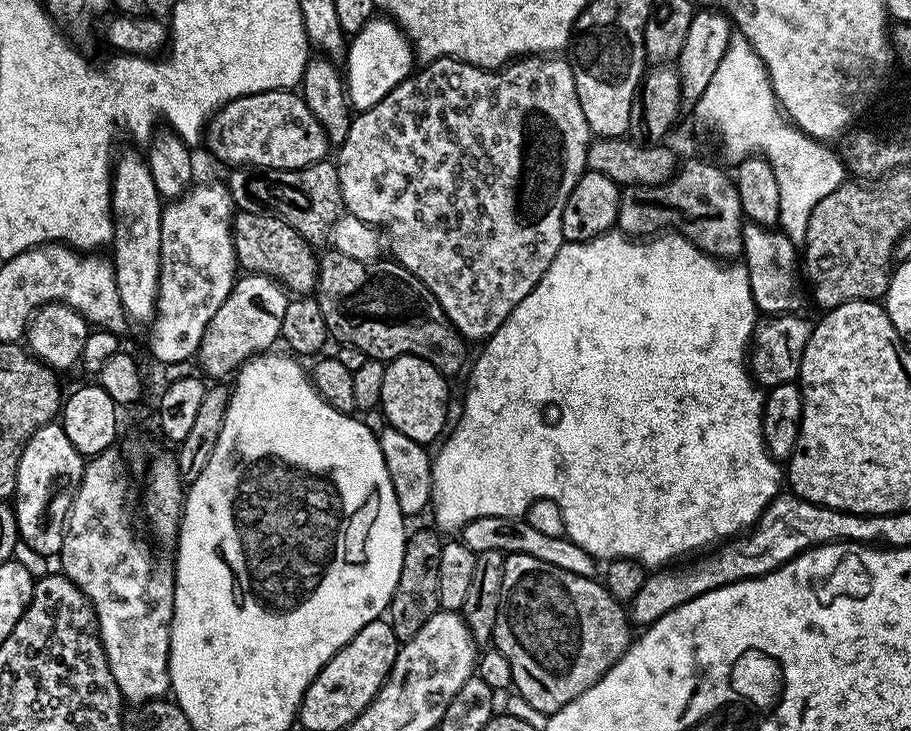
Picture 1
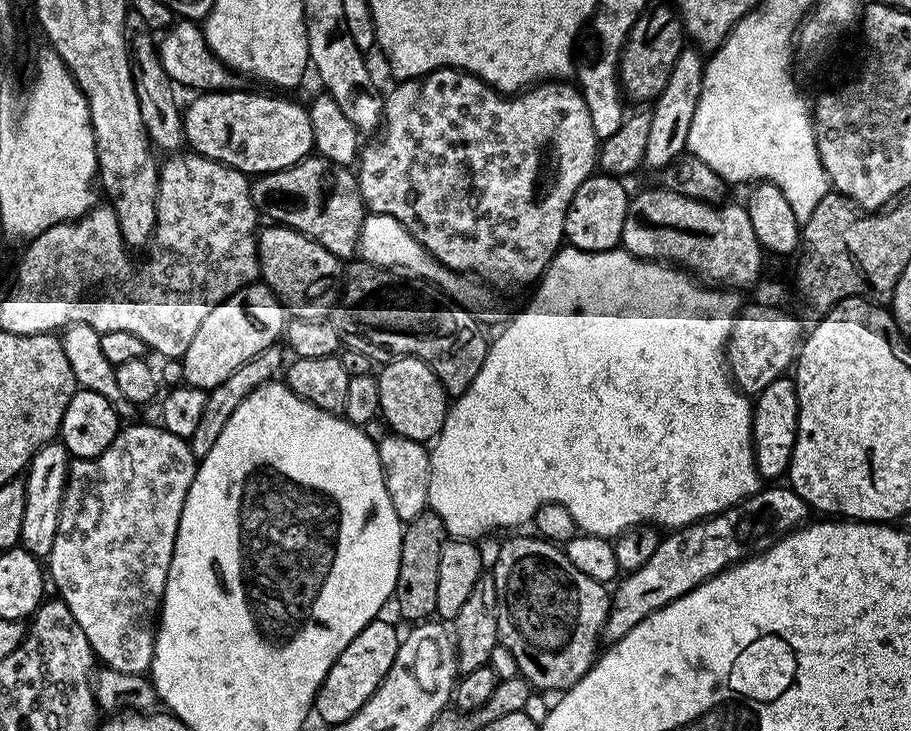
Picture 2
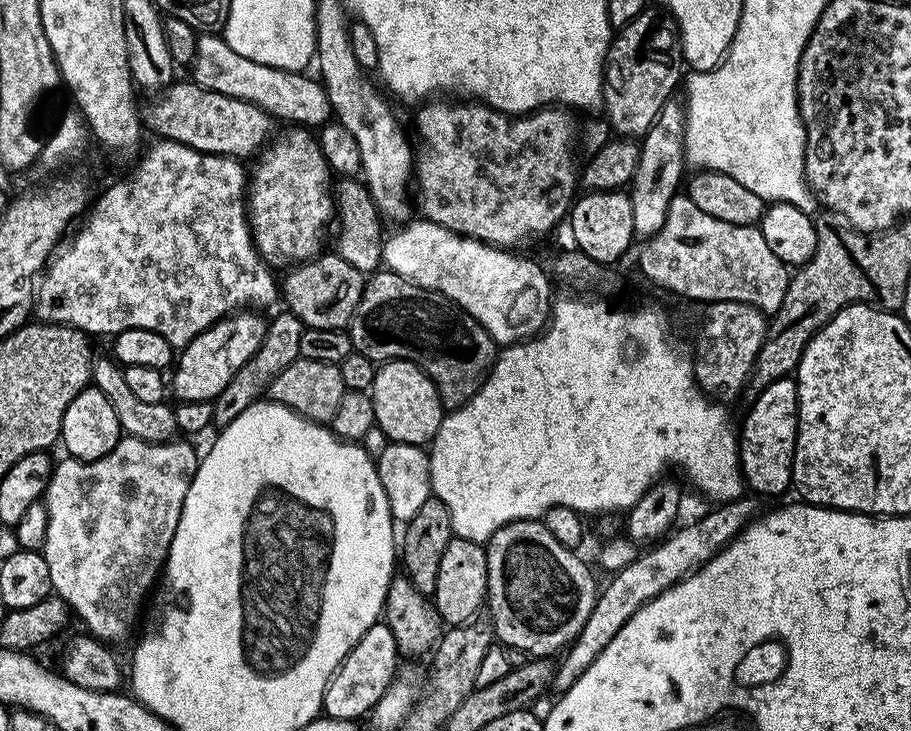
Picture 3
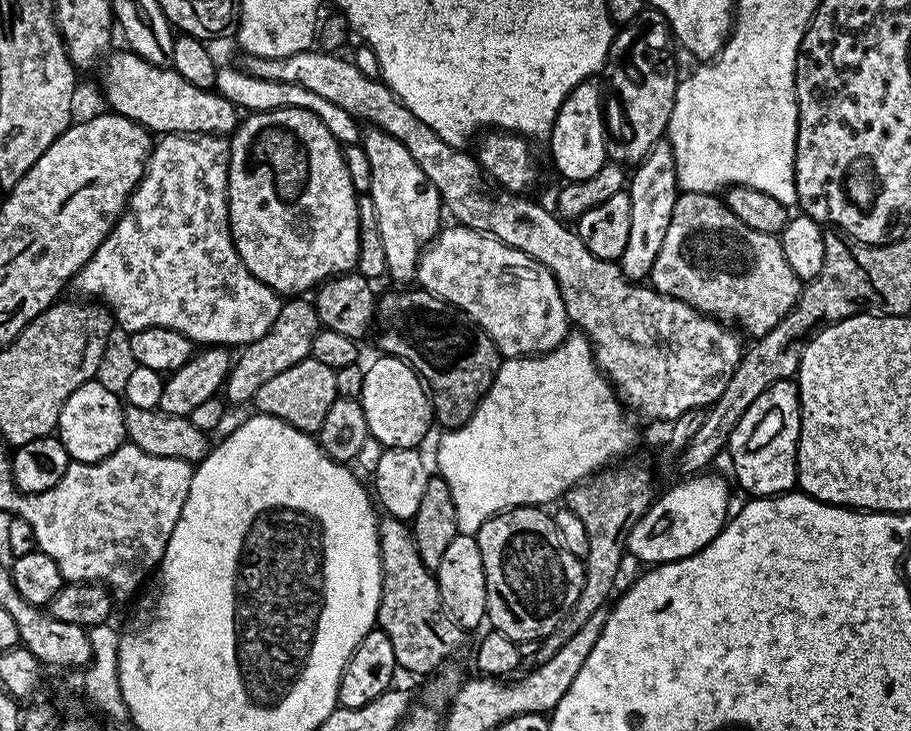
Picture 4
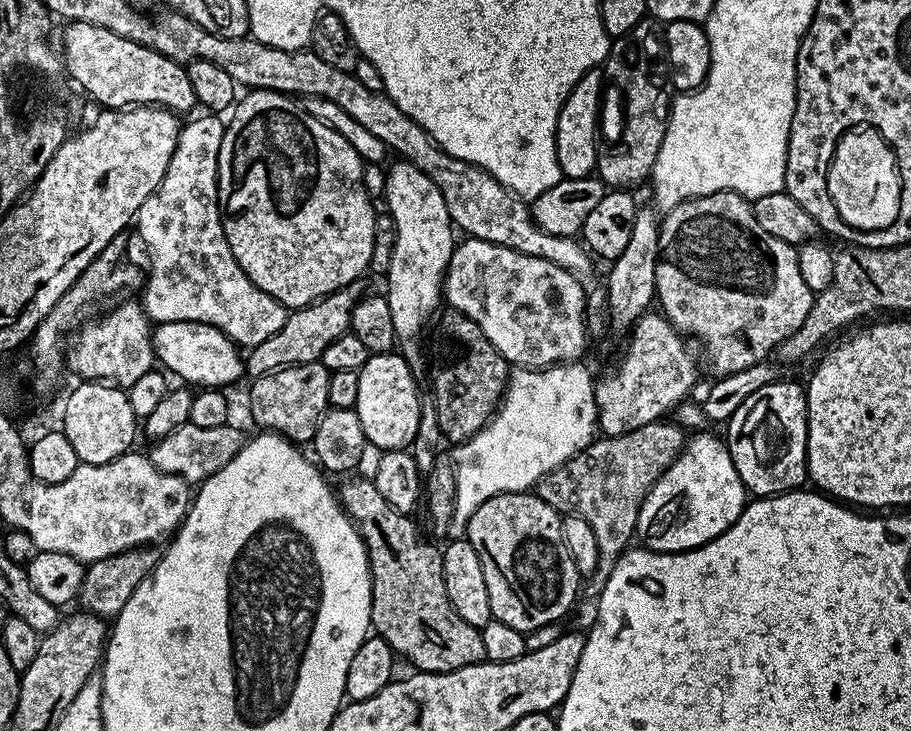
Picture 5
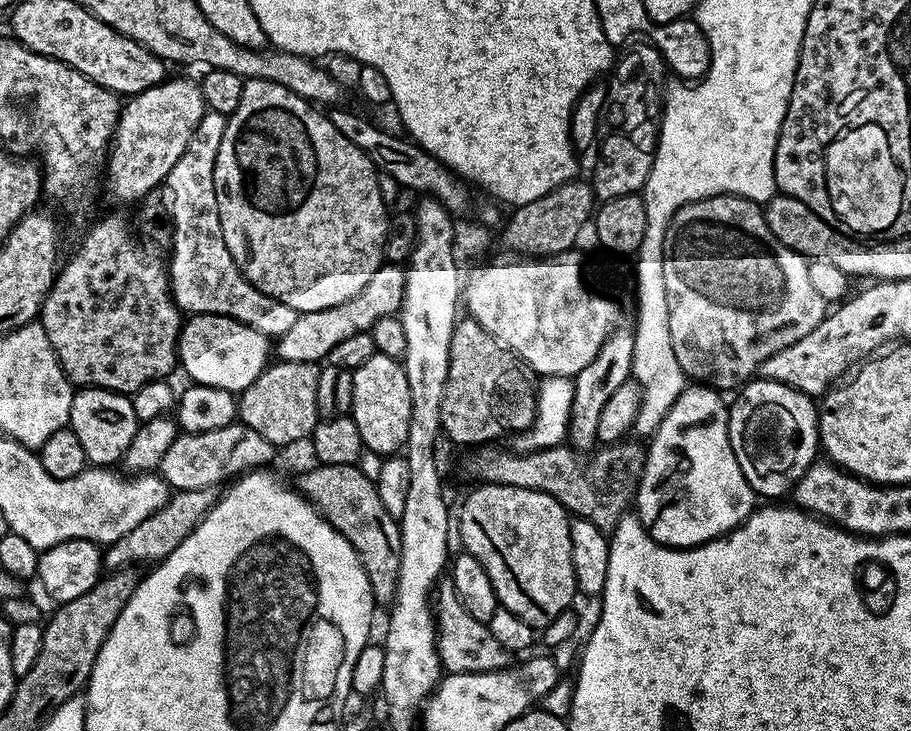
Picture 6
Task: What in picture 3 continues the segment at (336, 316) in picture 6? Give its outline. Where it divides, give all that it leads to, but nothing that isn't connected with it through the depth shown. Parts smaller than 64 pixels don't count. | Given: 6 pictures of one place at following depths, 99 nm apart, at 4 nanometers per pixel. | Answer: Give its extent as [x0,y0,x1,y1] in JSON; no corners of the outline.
[212,310,305,430]

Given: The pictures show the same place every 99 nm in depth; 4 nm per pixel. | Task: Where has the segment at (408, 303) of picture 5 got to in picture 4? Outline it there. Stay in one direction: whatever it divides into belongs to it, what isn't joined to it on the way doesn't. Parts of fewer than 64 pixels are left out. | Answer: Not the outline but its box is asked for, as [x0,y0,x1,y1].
[362,127,442,282]

